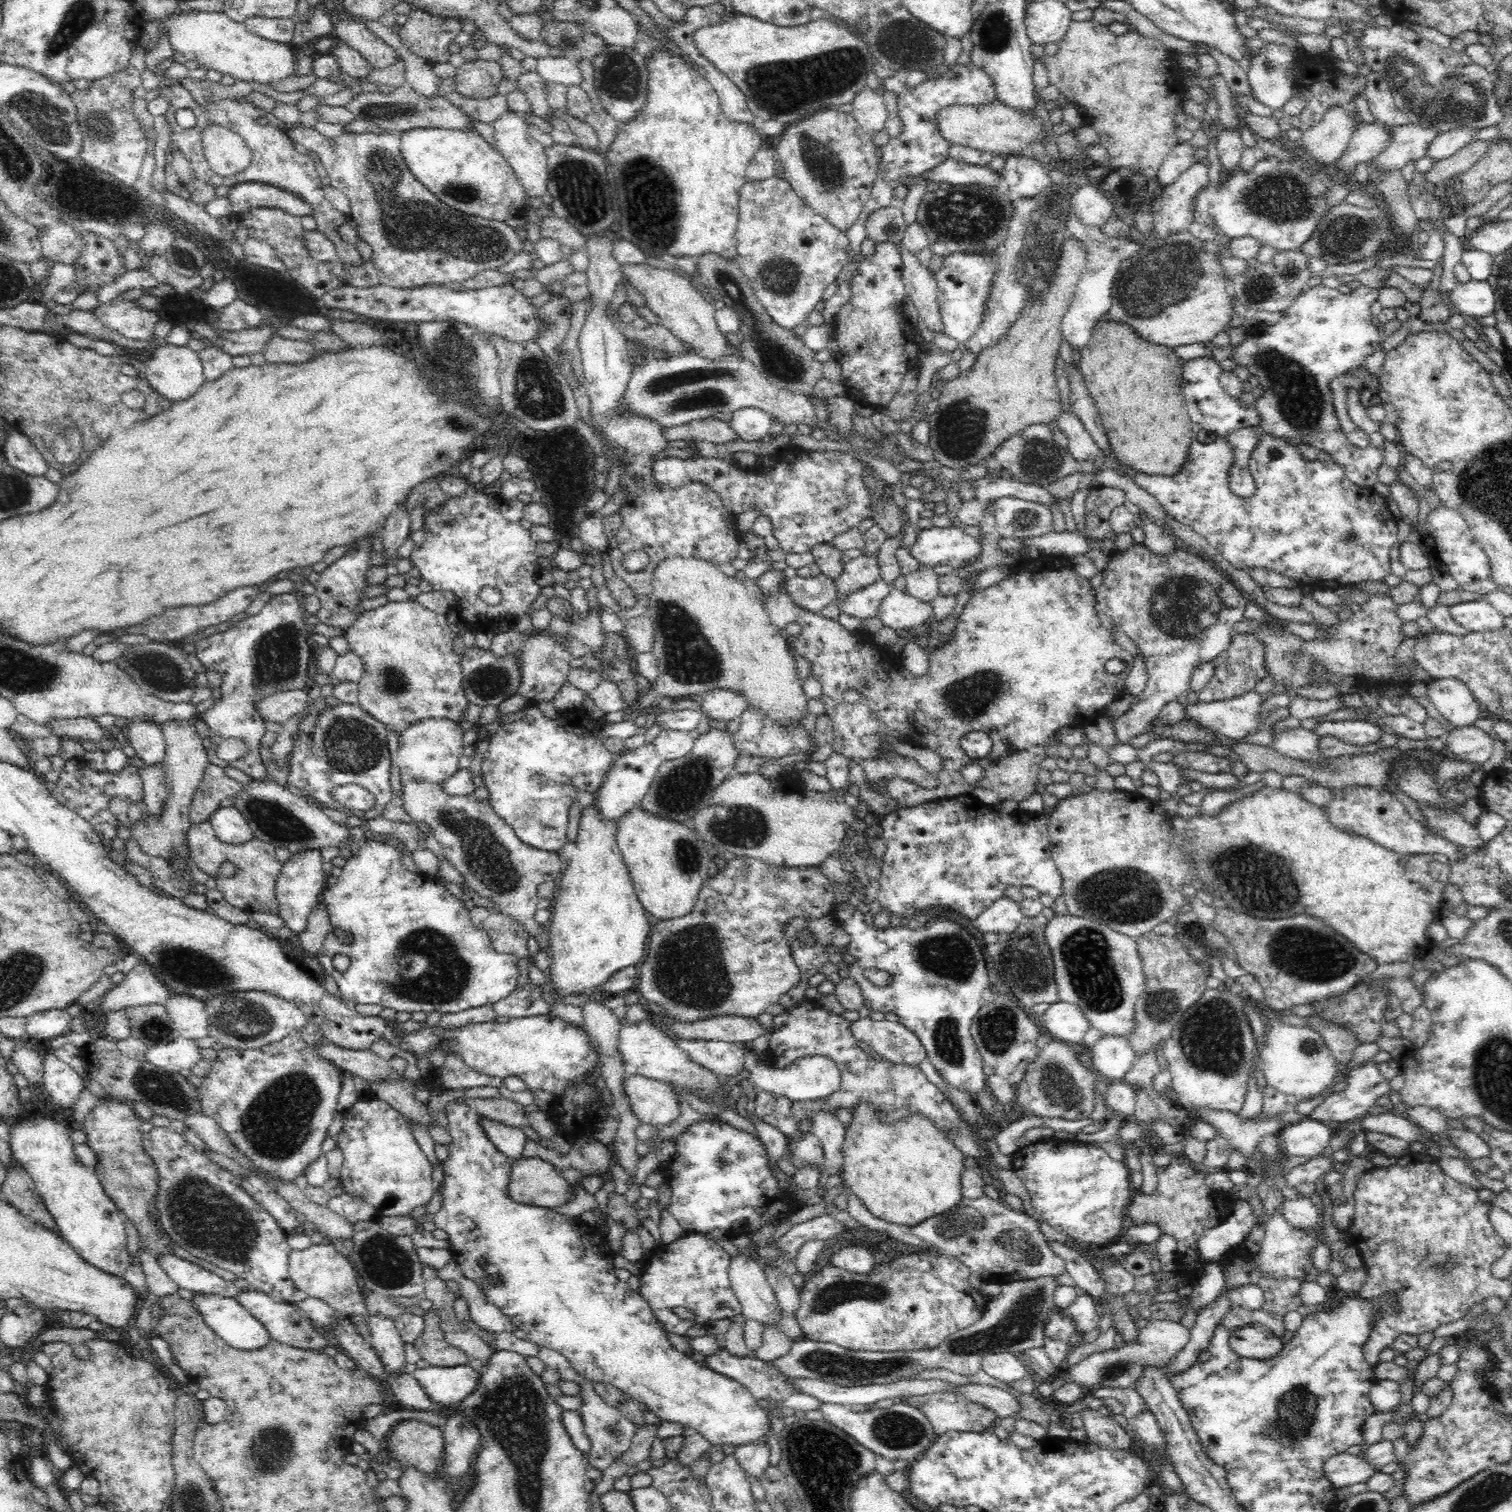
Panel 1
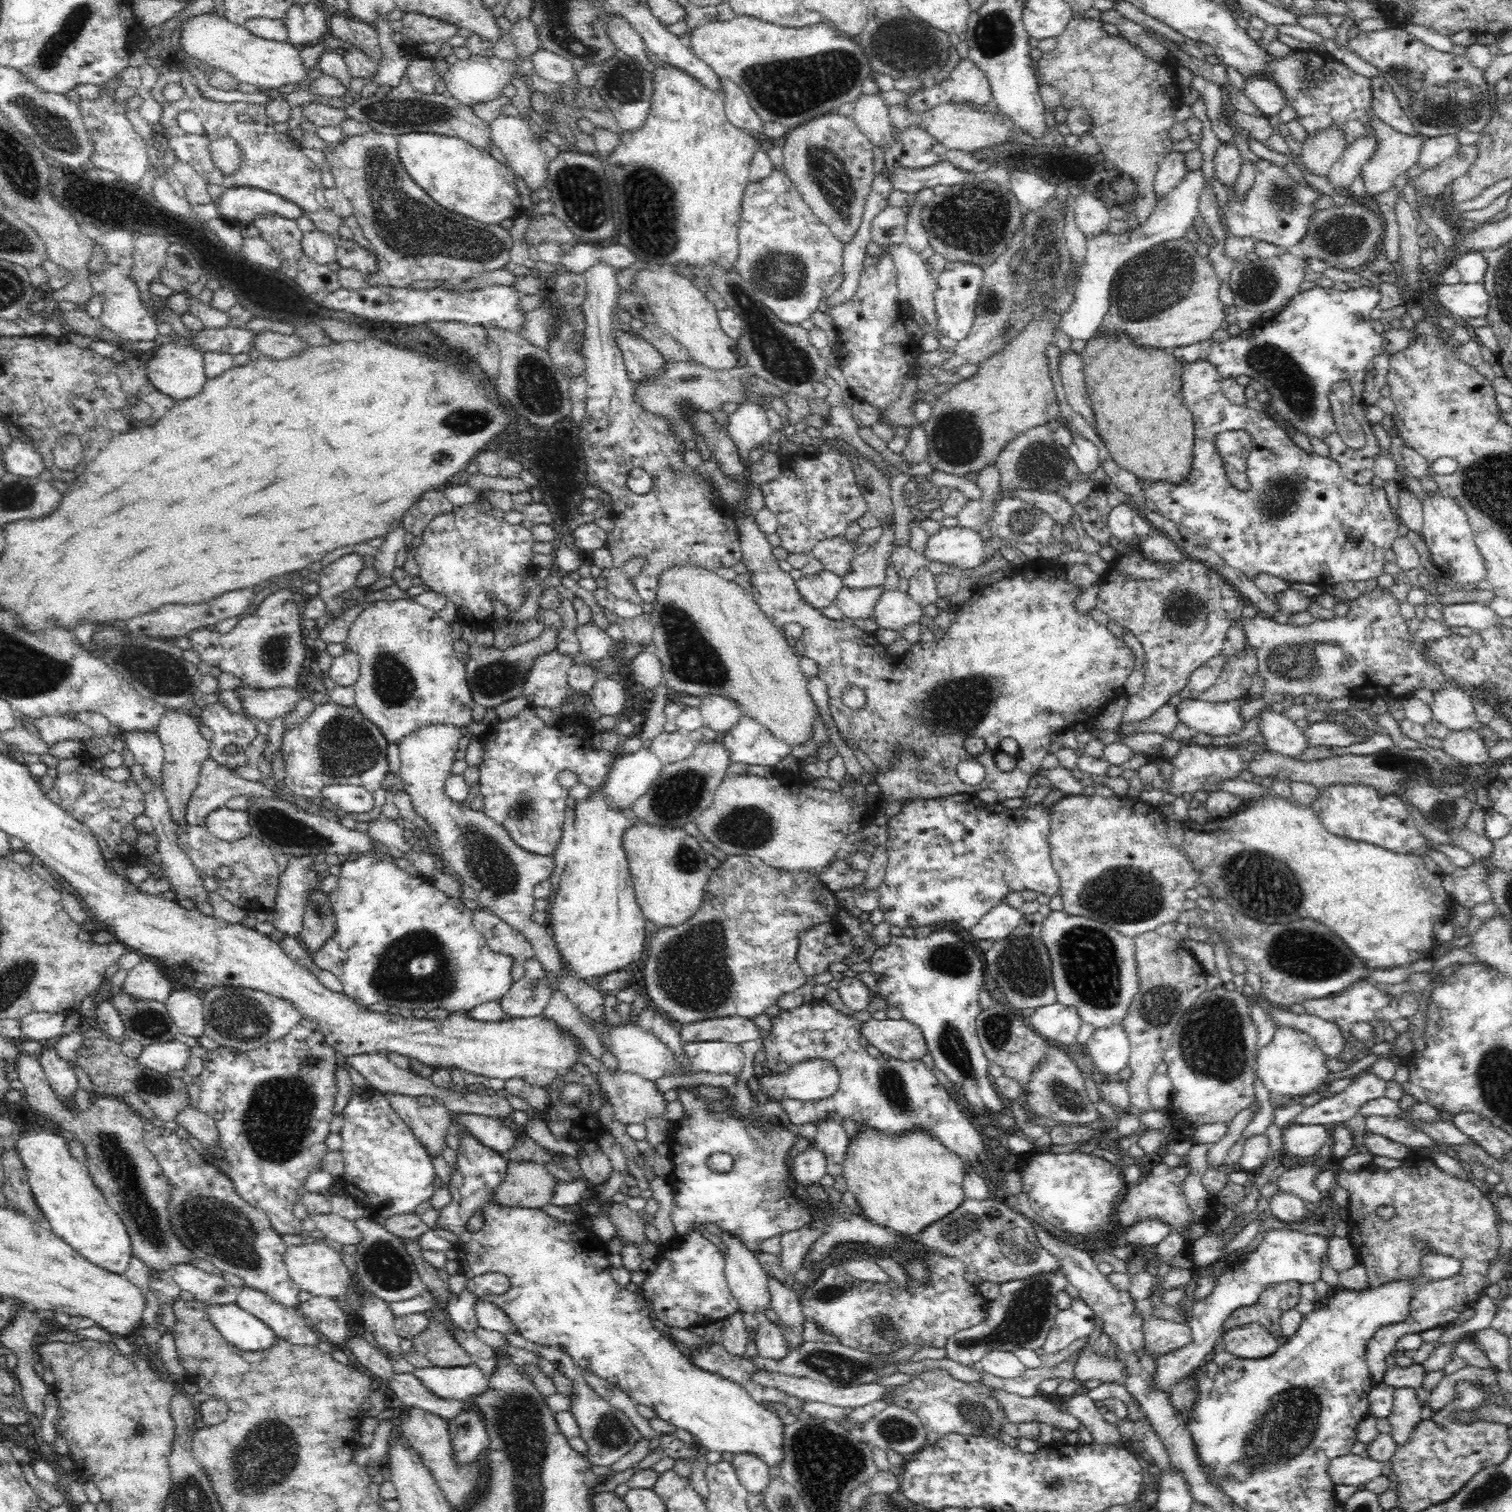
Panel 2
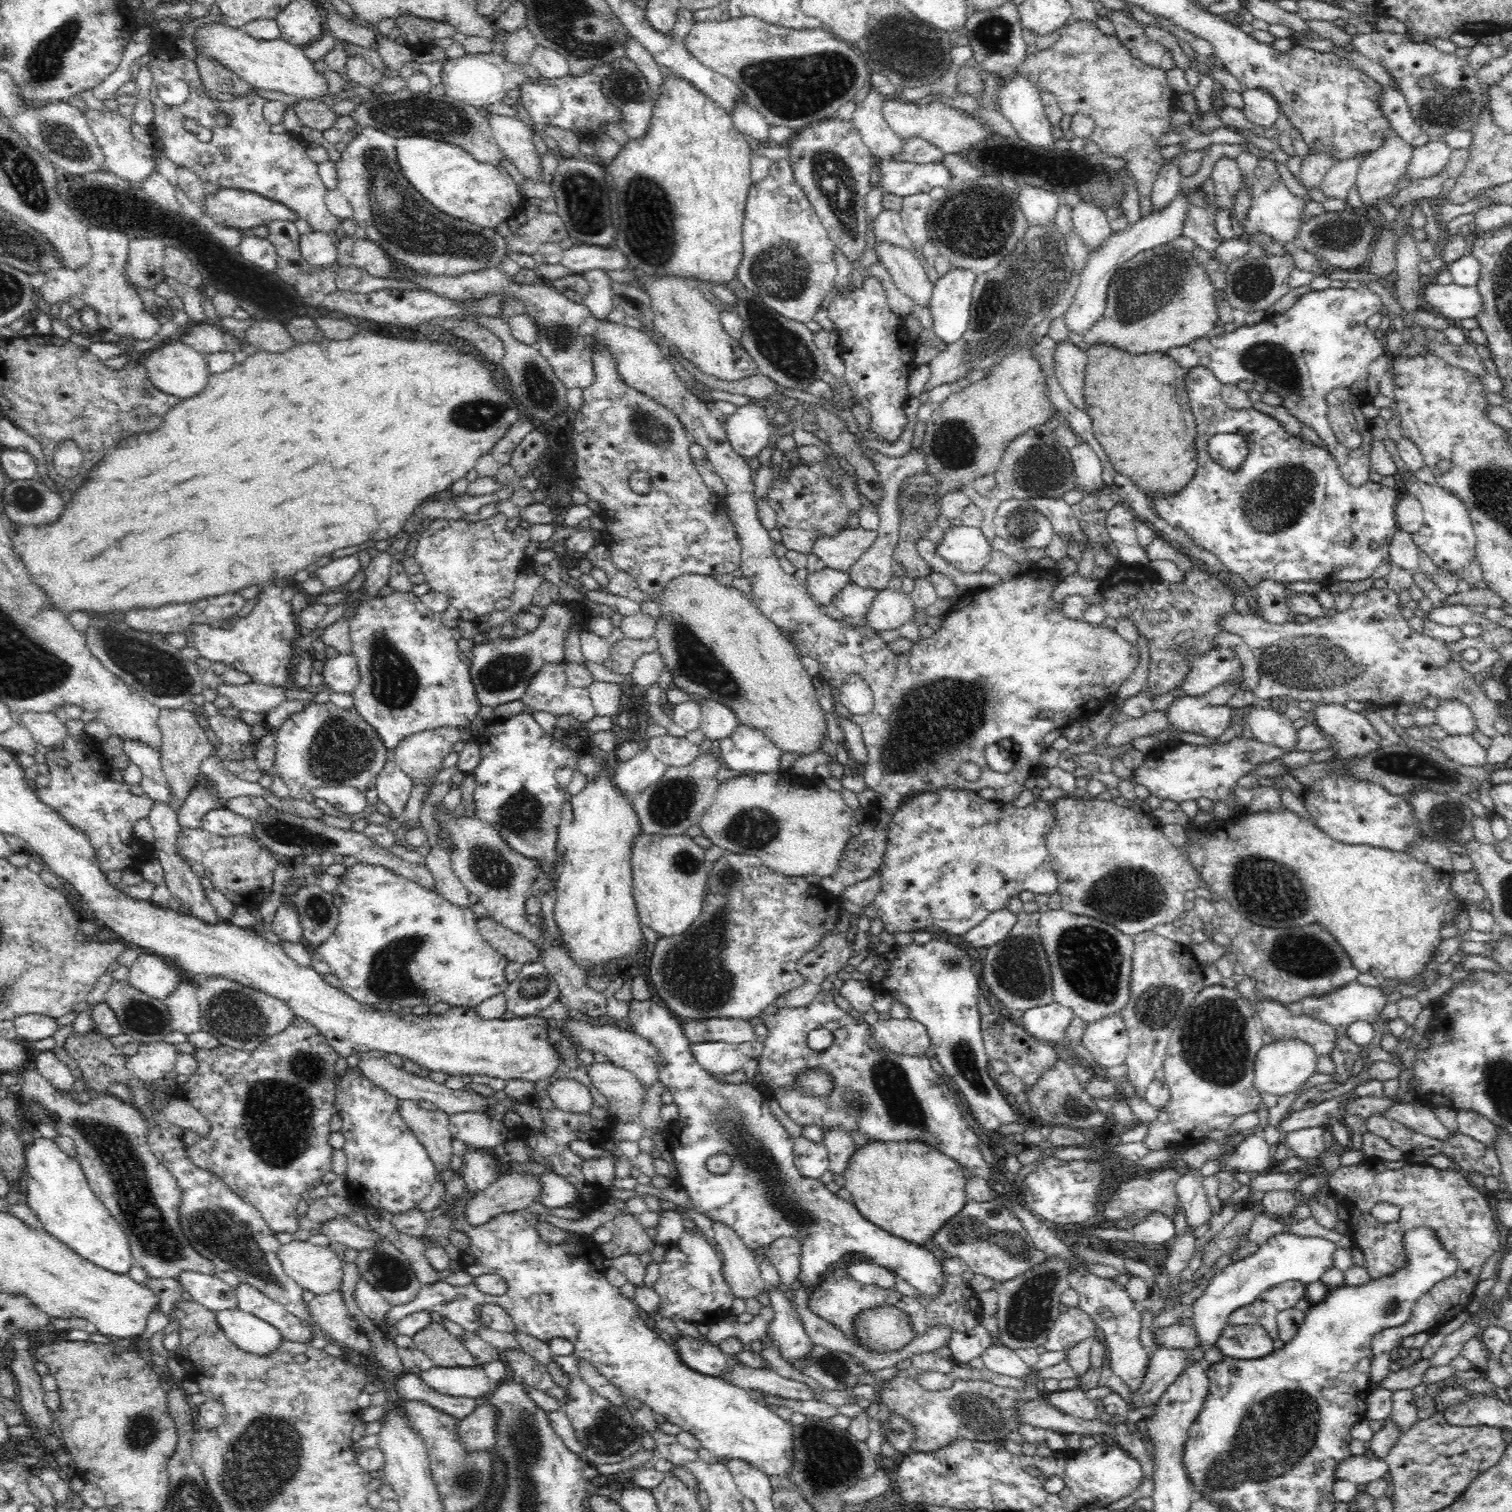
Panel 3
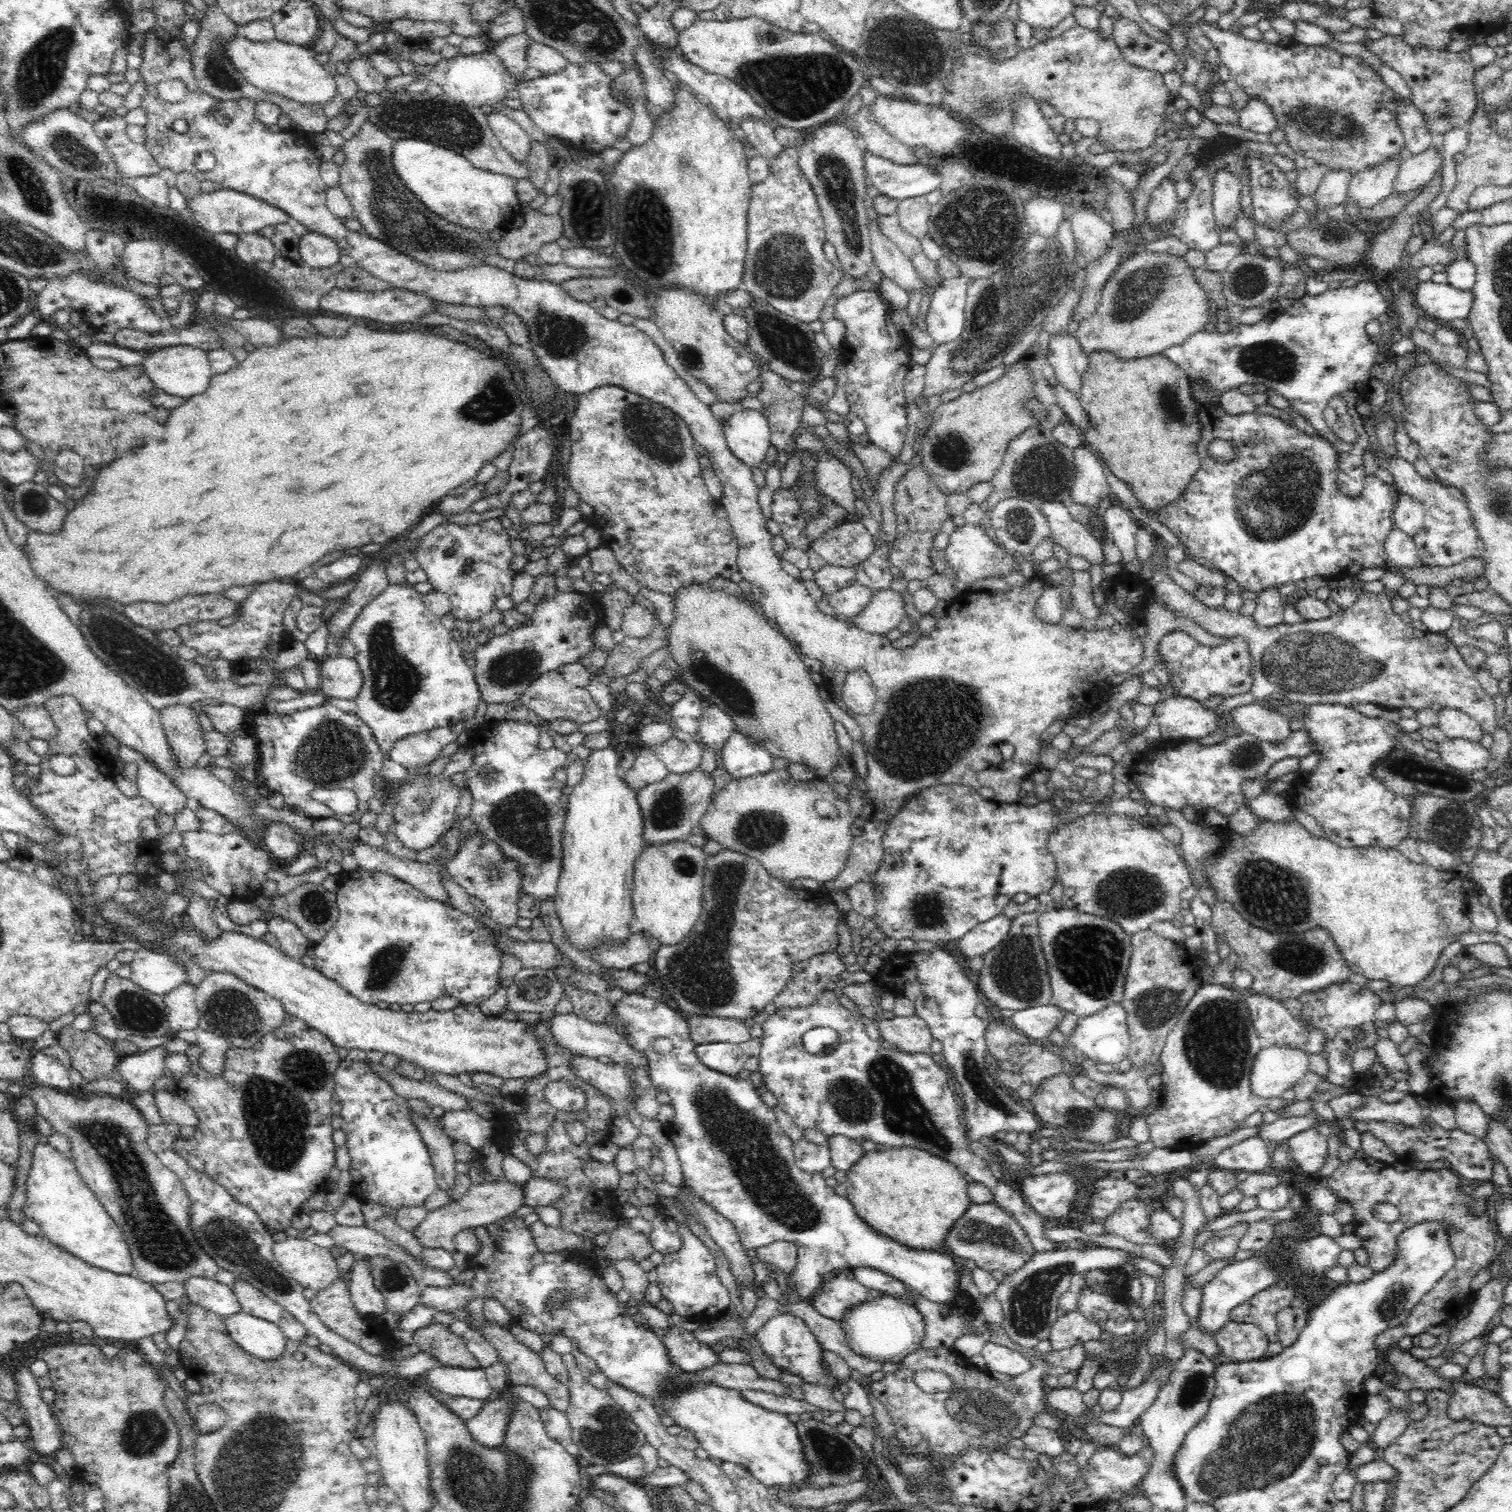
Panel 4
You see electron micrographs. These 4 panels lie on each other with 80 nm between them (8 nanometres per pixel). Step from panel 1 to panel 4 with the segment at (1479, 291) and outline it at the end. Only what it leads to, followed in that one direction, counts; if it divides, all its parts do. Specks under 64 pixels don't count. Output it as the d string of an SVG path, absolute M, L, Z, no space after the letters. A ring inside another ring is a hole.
M1420 281L1414 290L1414 303L1420 307L1421 314L1438 322L1467 319L1472 302L1472 289L1458 290L1450 283Z

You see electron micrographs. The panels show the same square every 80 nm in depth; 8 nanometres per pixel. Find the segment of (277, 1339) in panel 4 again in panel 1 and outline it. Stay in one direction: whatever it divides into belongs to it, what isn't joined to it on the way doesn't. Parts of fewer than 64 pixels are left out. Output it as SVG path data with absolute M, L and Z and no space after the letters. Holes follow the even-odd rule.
M194 1293L191 1303L196 1307L196 1310L200 1311L206 1325L233 1350L259 1350L271 1342L266 1328L238 1302L236 1297L226 1298L220 1295Z

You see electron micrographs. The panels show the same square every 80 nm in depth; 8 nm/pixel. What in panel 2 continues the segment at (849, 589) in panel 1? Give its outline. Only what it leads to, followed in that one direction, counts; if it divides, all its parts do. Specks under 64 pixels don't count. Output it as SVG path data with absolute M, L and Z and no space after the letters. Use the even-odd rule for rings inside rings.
M894 519L882 527L882 537L872 544L867 552L856 555L846 574L841 576L846 588L868 588L884 584L886 568L889 566L889 556L894 548Z

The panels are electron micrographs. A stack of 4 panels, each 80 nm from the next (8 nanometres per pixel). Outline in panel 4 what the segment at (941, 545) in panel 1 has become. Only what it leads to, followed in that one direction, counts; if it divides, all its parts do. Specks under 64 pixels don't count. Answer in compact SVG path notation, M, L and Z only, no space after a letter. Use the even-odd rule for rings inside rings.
M970 524L955 528L950 535L949 544L944 548L943 553L949 565L956 571L956 580L953 580L953 582L959 596L975 580L988 577L1001 577L1011 573L1013 570L1017 570L1018 566L1010 553L1007 553L1005 549L996 545L980 526Z

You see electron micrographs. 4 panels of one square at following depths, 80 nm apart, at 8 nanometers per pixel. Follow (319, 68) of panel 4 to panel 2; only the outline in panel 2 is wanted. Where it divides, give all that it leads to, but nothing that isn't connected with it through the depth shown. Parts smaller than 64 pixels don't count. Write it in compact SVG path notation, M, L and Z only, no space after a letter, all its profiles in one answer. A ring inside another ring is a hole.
M203 13L186 19L179 26L180 45L188 55L229 72L239 83L253 84L264 88L280 88L286 84L303 82L308 73L300 55L300 47L288 42L264 40L251 34L245 25L236 25L216 13Z

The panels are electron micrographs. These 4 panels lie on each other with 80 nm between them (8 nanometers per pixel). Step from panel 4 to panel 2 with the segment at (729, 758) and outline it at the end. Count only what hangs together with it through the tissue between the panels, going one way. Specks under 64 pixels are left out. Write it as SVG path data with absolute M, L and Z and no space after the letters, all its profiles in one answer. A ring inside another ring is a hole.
M746 715L721 737L730 762L774 768L792 752L792 745L772 736L766 727Z

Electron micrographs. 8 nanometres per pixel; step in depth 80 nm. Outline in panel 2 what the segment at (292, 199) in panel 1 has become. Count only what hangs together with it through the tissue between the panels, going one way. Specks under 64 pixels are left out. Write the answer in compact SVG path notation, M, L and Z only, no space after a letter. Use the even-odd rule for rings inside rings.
M238 186L230 189L223 188L219 198L219 213L225 220L248 226L258 215L276 214L292 220L303 216L302 209L294 202L280 195L270 194L266 190Z

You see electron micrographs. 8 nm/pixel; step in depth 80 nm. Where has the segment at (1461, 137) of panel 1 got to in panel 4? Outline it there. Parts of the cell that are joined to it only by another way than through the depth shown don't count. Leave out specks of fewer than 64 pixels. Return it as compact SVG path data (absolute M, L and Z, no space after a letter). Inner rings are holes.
M1430 147L1420 154L1410 154L1402 163L1394 180L1392 193L1407 193L1426 185L1443 168L1444 156L1438 148Z

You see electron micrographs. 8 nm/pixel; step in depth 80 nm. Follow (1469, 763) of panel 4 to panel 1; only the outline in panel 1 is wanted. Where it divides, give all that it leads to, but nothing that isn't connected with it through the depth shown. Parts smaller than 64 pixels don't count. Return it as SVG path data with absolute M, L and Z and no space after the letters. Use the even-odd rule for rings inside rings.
M1475 725L1455 728L1443 739L1451 756L1474 765L1484 764L1492 755L1492 738Z

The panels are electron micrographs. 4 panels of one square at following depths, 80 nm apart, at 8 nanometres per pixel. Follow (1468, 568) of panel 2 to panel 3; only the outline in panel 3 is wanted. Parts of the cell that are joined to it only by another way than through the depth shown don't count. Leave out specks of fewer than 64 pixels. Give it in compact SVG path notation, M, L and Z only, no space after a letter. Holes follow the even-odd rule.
M1396 472L1399 490L1413 494L1423 506L1423 526L1413 535L1413 541L1431 558L1438 568L1444 568L1458 575L1470 584L1483 580L1483 570L1476 556L1477 537L1475 536L1470 514L1461 498L1440 488L1437 484L1424 484L1412 473L1410 480L1402 479Z

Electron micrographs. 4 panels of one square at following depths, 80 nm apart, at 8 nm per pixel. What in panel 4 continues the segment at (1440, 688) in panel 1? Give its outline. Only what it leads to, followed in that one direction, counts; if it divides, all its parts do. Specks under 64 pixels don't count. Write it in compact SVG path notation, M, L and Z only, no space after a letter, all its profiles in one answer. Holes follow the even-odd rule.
M1442 707L1437 724L1448 739L1466 739L1478 743L1483 730L1472 717L1458 709Z

